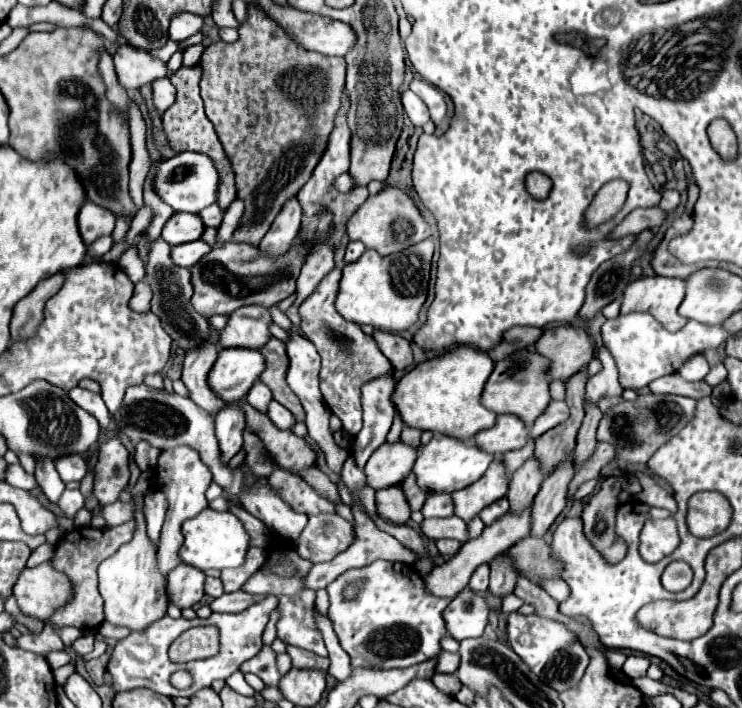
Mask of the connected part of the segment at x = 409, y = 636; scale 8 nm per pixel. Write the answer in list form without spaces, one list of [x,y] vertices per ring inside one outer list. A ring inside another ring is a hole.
[[[374,560],[372,564],[368,564],[364,568],[352,568],[348,572],[342,572],[328,586],[328,596],[330,602],[328,618],[334,624],[334,632],[338,636],[340,646],[348,652],[354,666],[362,666],[362,668],[368,668],[368,666],[370,668],[406,668],[406,666],[420,664],[424,660],[436,658],[442,650],[440,638],[446,634],[442,612],[450,604],[450,600],[430,596],[424,588],[424,580],[420,578],[420,574],[410,564]],[[358,578],[364,578],[366,586],[364,586],[358,600],[346,602],[344,596],[342,596],[342,590],[348,582],[354,582]]]

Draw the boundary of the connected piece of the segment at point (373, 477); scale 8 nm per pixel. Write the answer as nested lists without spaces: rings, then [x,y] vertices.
[[[402,440],[396,444],[382,444],[364,466],[368,486],[380,490],[400,484],[400,480],[412,472],[416,454],[416,448],[404,444]]]

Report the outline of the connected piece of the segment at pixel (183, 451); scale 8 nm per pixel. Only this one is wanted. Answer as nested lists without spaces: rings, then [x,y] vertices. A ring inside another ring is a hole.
[[[178,446],[172,450],[162,450],[160,458],[158,458],[158,466],[156,466],[156,474],[158,474],[158,484],[162,488],[162,492],[168,496],[170,508],[166,514],[166,522],[162,526],[162,538],[160,538],[160,548],[158,548],[158,564],[160,570],[164,572],[164,576],[168,576],[168,572],[172,568],[178,566],[180,558],[178,558],[178,548],[182,544],[182,536],[180,536],[180,526],[184,520],[194,518],[196,514],[202,512],[204,506],[208,506],[208,500],[204,496],[206,488],[212,482],[212,474],[208,470],[208,466],[200,460],[198,452],[192,450],[190,446]]]

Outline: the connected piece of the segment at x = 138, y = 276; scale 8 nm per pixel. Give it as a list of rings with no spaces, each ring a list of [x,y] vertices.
[[[128,246],[120,258],[118,258],[118,268],[132,280],[132,282],[140,282],[144,280],[144,262],[136,250],[136,246]]]

